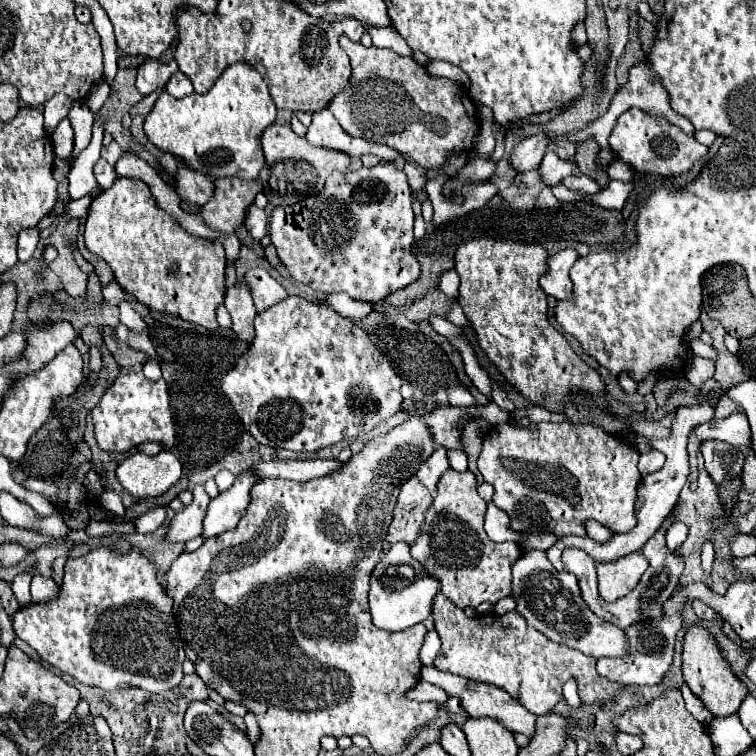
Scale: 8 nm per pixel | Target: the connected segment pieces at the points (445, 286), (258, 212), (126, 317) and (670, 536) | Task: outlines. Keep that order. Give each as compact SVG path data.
M450 269L450 271L444 271L442 275L440 275L440 279L438 279L438 289L446 295L446 297L458 297L458 273L454 271L454 269Z
M250 207L248 213L246 213L246 229L250 231L250 235L256 241L260 241L264 235L268 235L266 225L268 225L266 213L262 209L258 209L258 207Z
M128 301L120 303L118 309L120 309L120 321L122 321L126 327L130 327L130 329L134 329L134 331L146 329L146 323L144 323L142 317L132 309L132 305L130 305Z
M676 523L666 533L666 541L670 551L682 545L688 536L688 528L684 523Z

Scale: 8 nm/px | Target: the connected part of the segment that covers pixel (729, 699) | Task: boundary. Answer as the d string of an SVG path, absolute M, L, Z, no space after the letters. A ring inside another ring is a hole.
M700 623L690 625L686 635L684 635L684 641L682 641L682 675L684 675L686 685L692 689L692 693L704 701L704 705L712 711L712 715L718 715L718 717L736 713L742 699L748 693L746 685L730 671L730 663L726 663L726 659L722 659L722 651L718 651L716 637Z

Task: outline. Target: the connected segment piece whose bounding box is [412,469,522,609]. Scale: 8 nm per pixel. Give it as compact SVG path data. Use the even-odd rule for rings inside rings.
M446 471L442 475L442 479L438 481L438 489L436 489L436 497L432 507L426 511L426 519L420 531L418 541L412 545L412 557L418 559L426 571L434 577L438 577L442 581L442 593L456 603L456 607L464 609L468 605L478 607L480 603L488 601L488 603L498 603L500 599L510 595L510 587L512 587L512 565L514 561L520 559L522 549L518 543L512 541L504 541L504 543L494 543L492 539L488 539L486 531L484 531L484 513L486 513L486 503L480 499L480 495L476 493L476 477L470 471L458 473L458 471Z

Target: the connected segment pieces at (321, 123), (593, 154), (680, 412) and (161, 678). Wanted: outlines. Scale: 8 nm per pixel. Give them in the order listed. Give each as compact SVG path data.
M322 109L312 115L312 125L306 131L306 139L320 147L330 147L348 153L350 157L362 157L362 155L376 155L382 161L406 161L408 157L386 147L386 145L374 145L370 141L364 141L360 137L348 135L340 123L334 119L334 115L328 109Z
M586 139L578 143L576 145L576 165L584 173L592 175L593 179L598 179L600 187L606 189L610 183L610 177L608 177L607 169L598 165L598 153L600 153L600 145L594 139Z
M702 403L701 405L690 405L690 407L678 407L676 409L676 415L672 419L672 425L670 425L670 435L666 439L652 439L652 437L644 437L642 433L636 433L636 431L622 431L622 433L614 433L616 439L622 439L626 443L630 443L632 447L638 449L640 445L640 439L646 439L646 443L664 453L666 455L666 467L654 475L648 475L642 479L642 485L638 487L638 501L636 501L636 527L632 527L630 531L626 533L612 533L610 541L606 543L592 543L590 537L578 537L578 535L568 535L566 539L558 539L546 553L548 553L548 561L562 571L562 561L560 561L560 555L566 547L576 547L576 549L582 549L586 551L590 557L594 557L596 563L600 561L612 561L612 559L618 559L618 555L628 555L632 551L640 551L642 545L654 535L654 531L658 531L658 527L662 525L662 521L668 517L668 513L672 513L676 501L678 501L678 495L686 483L686 477L688 477L688 453L686 453L686 443L688 443L688 435L690 431L696 427L696 425L702 425L702 423L708 423L714 419L714 408L708 403Z
M98 545L84 557L68 559L60 595L50 603L30 603L10 615L12 629L18 639L26 641L40 659L48 661L76 681L106 691L140 687L150 693L166 693L182 681L182 663L186 661L178 621L172 611L172 599L158 581L158 567L138 547L130 547L124 555L114 545Z

